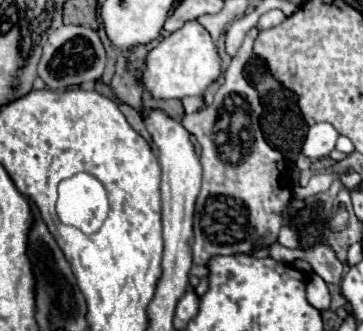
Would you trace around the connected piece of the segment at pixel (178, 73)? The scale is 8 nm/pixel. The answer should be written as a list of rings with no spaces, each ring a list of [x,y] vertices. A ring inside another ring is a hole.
[[[187,21],[181,29],[161,39],[145,57],[145,69],[137,75],[153,99],[183,99],[187,95],[203,95],[219,75],[219,55],[209,33],[197,23]]]

